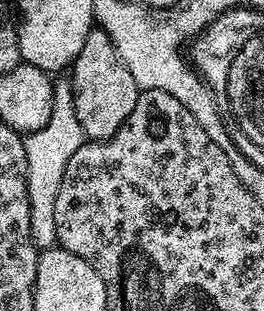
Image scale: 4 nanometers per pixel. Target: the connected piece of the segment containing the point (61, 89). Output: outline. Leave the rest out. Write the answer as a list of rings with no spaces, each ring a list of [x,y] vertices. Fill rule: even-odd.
[[[58,82],[53,88],[53,104],[47,125],[24,136],[27,153],[27,193],[31,209],[31,237],[38,248],[48,249],[57,243],[55,233],[55,197],[63,181],[63,169],[71,161],[71,153],[83,142],[79,117],[75,113],[73,88],[68,82]]]

